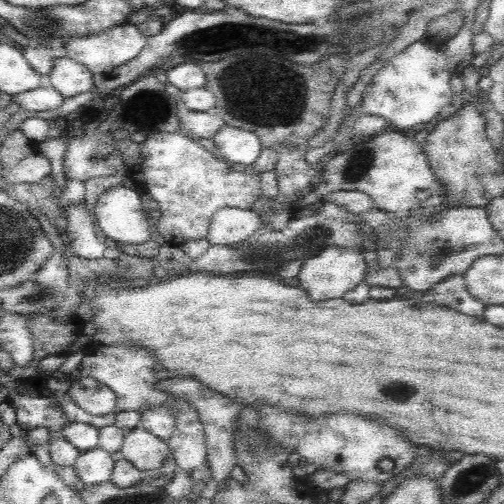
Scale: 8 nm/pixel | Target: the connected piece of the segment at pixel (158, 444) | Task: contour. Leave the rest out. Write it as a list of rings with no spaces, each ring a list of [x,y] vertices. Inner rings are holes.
[[[140,426],[125,433],[121,449],[124,459],[138,471],[161,469],[169,458],[170,446]]]

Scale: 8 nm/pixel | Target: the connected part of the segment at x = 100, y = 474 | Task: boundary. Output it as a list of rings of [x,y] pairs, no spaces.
[[[98,447],[81,453],[73,466],[85,485],[98,485],[111,480],[114,464],[110,453]]]

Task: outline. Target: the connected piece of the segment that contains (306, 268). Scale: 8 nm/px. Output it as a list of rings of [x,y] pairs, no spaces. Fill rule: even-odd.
[[[325,246],[321,251],[318,251],[316,256],[303,262],[300,274],[298,274],[298,282],[302,288],[306,288],[306,292],[310,294],[312,300],[340,298],[366,278],[368,266],[362,253],[363,251],[358,247]]]

